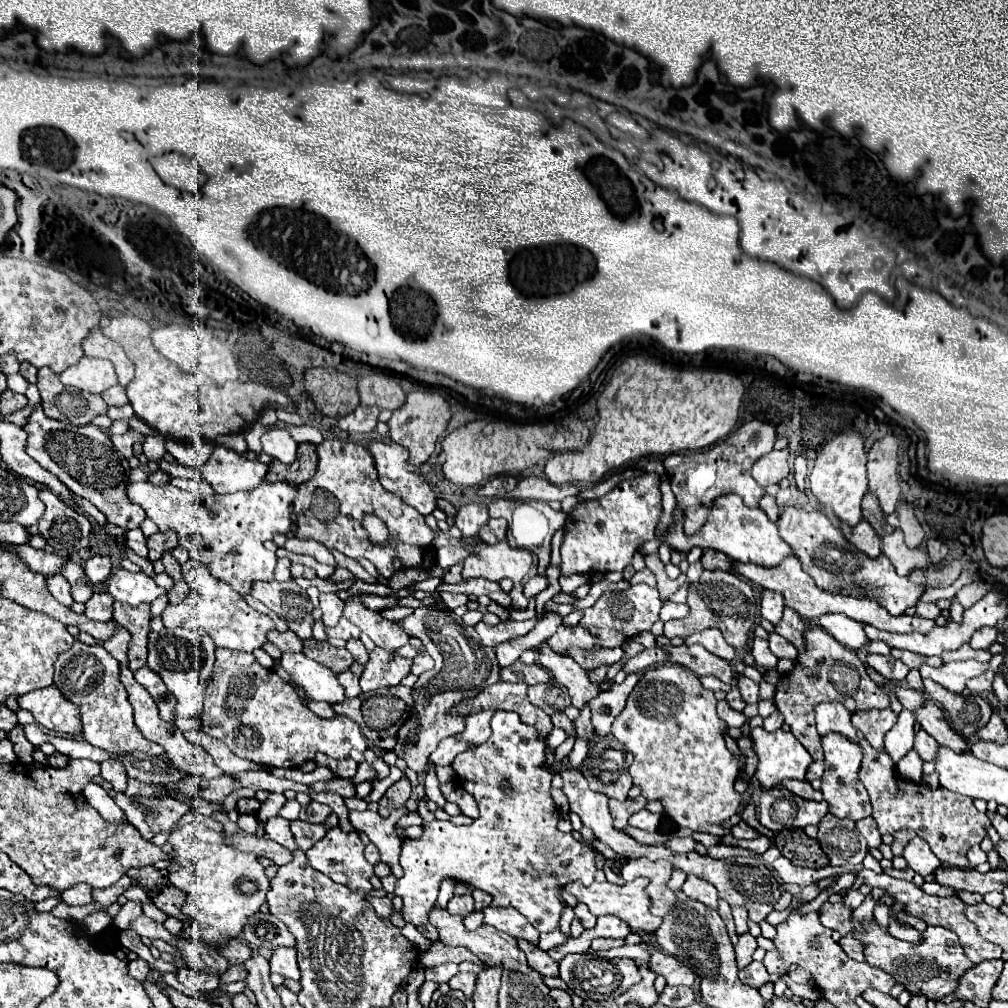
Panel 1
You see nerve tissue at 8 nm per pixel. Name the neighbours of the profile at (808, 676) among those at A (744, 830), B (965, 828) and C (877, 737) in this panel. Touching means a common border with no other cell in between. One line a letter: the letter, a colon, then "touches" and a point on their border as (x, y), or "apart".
A: apart
B: touches (824, 702)
C: touches (870, 710)

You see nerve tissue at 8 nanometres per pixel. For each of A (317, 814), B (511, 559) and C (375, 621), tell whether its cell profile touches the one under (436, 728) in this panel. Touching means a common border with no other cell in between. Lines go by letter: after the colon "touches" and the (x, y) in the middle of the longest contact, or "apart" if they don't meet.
A: apart
B: apart
C: touches (403, 629)

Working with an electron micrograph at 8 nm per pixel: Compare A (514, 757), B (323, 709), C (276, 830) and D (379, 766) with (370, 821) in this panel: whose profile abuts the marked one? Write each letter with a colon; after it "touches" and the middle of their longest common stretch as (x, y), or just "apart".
A: touches (399, 861)
B: apart
C: apart
D: apart

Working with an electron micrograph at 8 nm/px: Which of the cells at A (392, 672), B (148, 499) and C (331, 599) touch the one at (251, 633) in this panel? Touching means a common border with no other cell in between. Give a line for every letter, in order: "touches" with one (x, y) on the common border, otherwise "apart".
A: apart
B: touches (216, 576)
C: apart

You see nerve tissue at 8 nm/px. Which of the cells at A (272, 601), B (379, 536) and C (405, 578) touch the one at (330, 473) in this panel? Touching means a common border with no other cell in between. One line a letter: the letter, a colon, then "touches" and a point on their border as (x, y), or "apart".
A: apart
B: touches (367, 531)
C: touches (394, 572)

